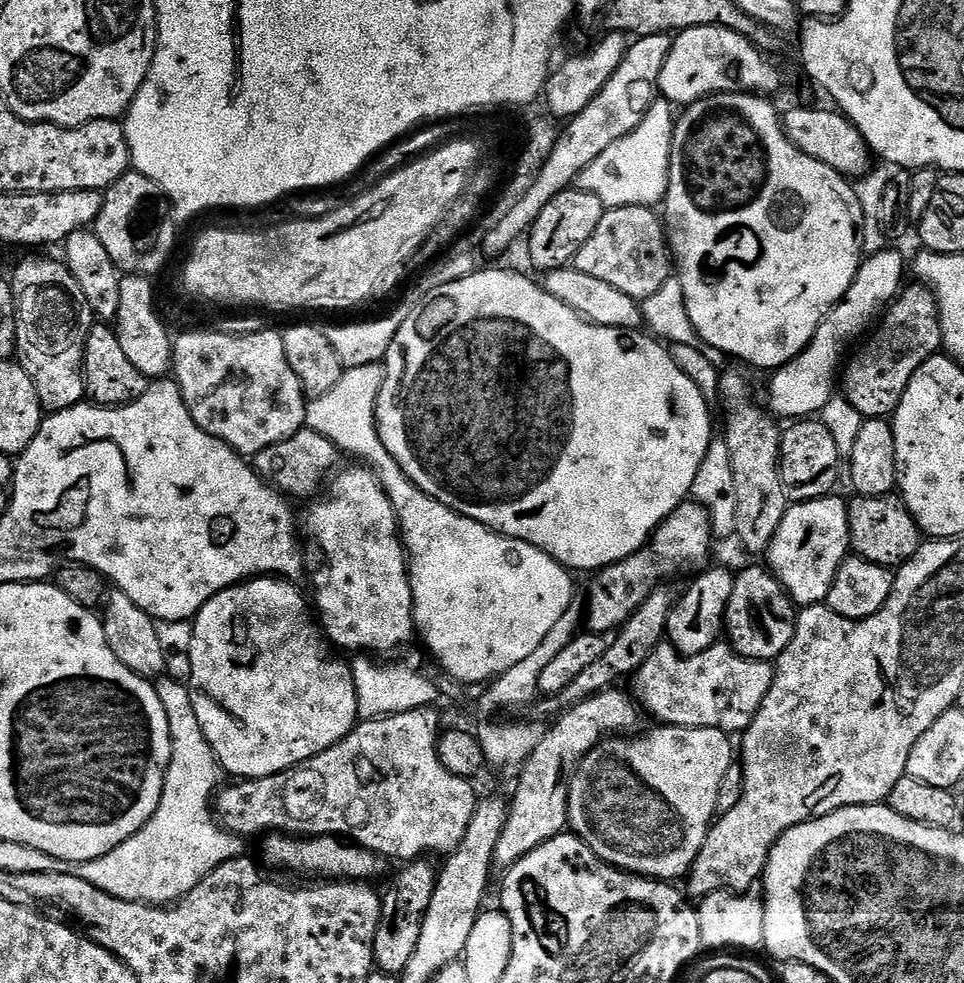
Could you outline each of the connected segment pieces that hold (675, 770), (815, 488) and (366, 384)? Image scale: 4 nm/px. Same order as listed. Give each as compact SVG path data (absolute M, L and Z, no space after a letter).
M656 726L653 732L648 732L645 736L641 734L616 734L611 738L600 741L599 751L604 751L601 756L589 754L581 759L576 775L570 781L568 789L568 823L571 831L581 836L592 850L608 864L613 864L616 868L622 868L626 872L635 872L638 876L651 876L657 880L665 882L676 882L687 877L692 870L692 864L698 858L702 846L708 840L708 829L714 823L717 815L716 803L718 794L722 786L722 778L726 778L726 770L734 763L732 756L732 744L729 733L719 732L713 728L674 728L671 726Z
M800 418L789 424L792 425L789 428L785 427L780 437L780 477L789 501L817 500L829 495L835 489L832 487L840 480L840 463L842 463L838 445L834 442L830 430L826 430L823 422L816 418Z
M383 363L367 364L345 368L330 390L321 396L313 396L307 401L308 419L306 427L322 434L322 438L336 441L341 453L360 456L363 452L384 452L384 443L376 429L376 407L378 394L384 381Z

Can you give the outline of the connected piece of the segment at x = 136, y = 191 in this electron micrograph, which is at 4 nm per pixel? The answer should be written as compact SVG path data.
M129 170L118 182L114 182L104 192L102 210L98 214L94 231L98 238L102 238L102 246L110 253L114 266L118 266L121 273L130 276L155 277L155 272L160 272L168 264L172 251L176 248L176 228L172 201L160 189L158 182L146 178L146 174Z

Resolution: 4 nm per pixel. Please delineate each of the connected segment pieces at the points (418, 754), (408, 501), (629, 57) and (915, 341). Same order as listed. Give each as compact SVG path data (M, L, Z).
M435 707L419 708L418 710L410 710L402 714L384 716L381 720L360 720L346 738L342 738L338 744L330 746L330 750L326 750L306 762L296 764L293 768L287 768L284 772L267 776L261 780L241 779L239 782L232 782L229 788L227 786L221 787L214 800L215 815L229 832L234 832L241 838L249 838L248 836L257 836L257 838L260 838L265 833L287 834L301 838L309 836L334 836L337 838L347 838L349 841L355 842L359 847L366 848L370 852L375 852L381 858L393 856L396 860L402 860L401 862L411 862L427 857L429 855L427 852L451 854L456 851L457 846L462 842L466 830L474 818L478 795L476 796L475 790L472 789L473 781L471 779L446 770L446 766L440 760L438 733L441 731L440 720L442 721L442 716L440 712L436 713L436 711Z
M389 459L387 463L389 469L380 476L380 485L396 510L400 534L408 553L419 639L428 643L433 658L454 679L464 684L491 682L510 670L510 666L518 666L518 662L530 658L530 654L542 646L546 634L558 626L558 618L562 618L574 603L573 573L550 558L550 554L521 540L491 532L477 520L450 510L410 482L396 460Z
M654 34L641 36L629 43L628 52L622 58L618 70L614 70L610 82L606 82L606 86L594 98L594 102L586 106L586 110L567 121L568 129L559 133L554 150L546 166L542 168L542 174L538 176L538 182L534 182L526 198L522 198L522 202L518 202L518 206L514 206L514 210L510 210L510 214L506 214L506 218L502 218L502 222L498 222L498 226L494 226L490 234L486 234L483 251L496 252L499 248L510 247L520 235L521 239L531 229L538 214L542 214L550 198L554 198L565 188L573 187L580 172L586 170L586 166L590 166L594 158L598 158L598 154L606 150L606 146L614 146L618 138L630 134L640 125L657 95L662 66L670 54L672 41L671 35Z
M923 283L913 285L913 288L905 287L888 305L878 327L863 341L864 349L847 361L842 372L843 399L869 420L891 417L918 366L937 355L944 343L936 296Z

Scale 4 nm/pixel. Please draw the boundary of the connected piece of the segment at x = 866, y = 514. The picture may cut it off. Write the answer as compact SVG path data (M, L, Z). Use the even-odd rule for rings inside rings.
M899 495L856 496L853 501L848 504L848 525L852 528L850 548L855 555L889 570L914 558L922 543L922 533Z

